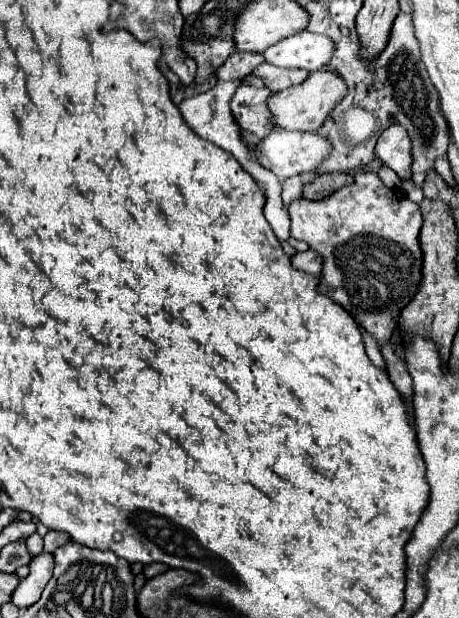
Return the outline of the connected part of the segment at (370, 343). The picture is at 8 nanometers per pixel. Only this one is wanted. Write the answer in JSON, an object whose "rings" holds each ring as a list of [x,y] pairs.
{"rings":[[[361,327],[361,335],[363,335],[363,343],[365,343],[365,351],[367,351],[367,357],[371,359],[371,363],[373,365],[377,365],[377,367],[381,367],[381,369],[385,369],[385,361],[383,361],[383,357],[381,357],[381,351],[379,351],[379,345],[377,345],[377,341]]]}

